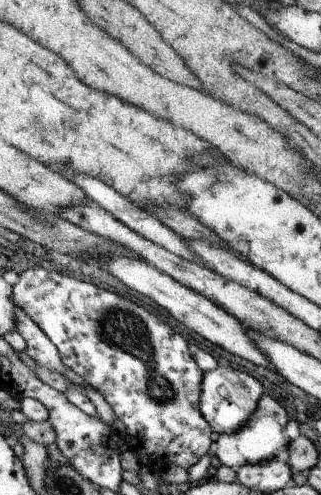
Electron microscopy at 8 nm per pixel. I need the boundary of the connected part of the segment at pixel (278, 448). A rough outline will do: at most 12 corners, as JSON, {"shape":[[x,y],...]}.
{"shape":[[265,394],[210,456],[235,471],[284,456],[287,411]]}

